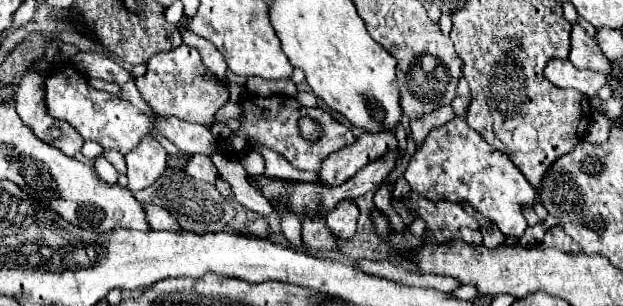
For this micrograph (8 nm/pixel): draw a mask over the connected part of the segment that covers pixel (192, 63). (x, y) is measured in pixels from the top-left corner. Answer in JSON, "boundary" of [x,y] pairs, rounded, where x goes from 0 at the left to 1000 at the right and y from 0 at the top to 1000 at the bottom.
{"boundary":[[[292,144],[283,163],[247,176],[234,203],[234,242],[222,248],[218,288],[228,307],[231,333],[250,366],[254,379],[283,379],[299,399],[331,405],[343,399],[343,373],[366,333],[366,294],[353,275],[353,261],[324,209],[321,176]]]}

